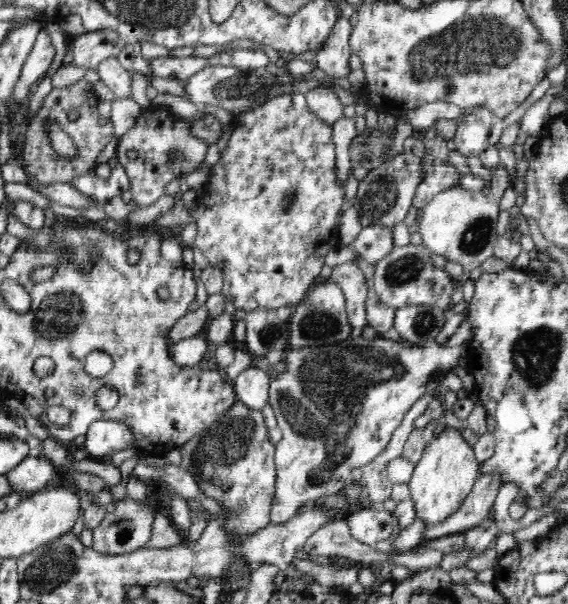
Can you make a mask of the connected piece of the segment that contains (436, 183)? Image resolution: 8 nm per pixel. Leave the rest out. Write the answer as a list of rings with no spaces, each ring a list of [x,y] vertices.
[[[426,148],[426,154],[420,161],[424,170],[424,177],[416,187],[413,197],[413,206],[417,209],[423,208],[440,191],[456,187],[462,174],[456,170],[448,159],[438,159]]]

